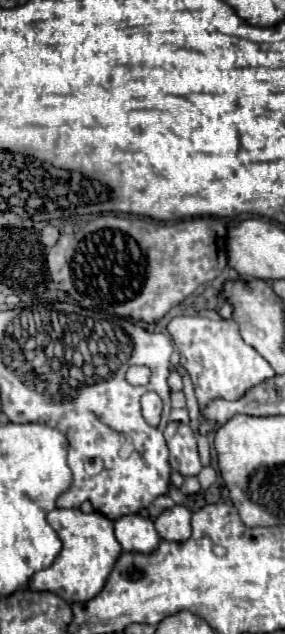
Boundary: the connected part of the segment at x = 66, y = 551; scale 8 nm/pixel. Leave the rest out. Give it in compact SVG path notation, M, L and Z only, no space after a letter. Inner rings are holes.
M54 508L48 514L48 524L56 530L62 540L62 552L48 570L36 572L30 580L32 590L48 590L58 594L64 602L86 602L92 600L104 586L114 562L122 548L114 536L114 524L106 516L94 512L84 514L80 510Z

